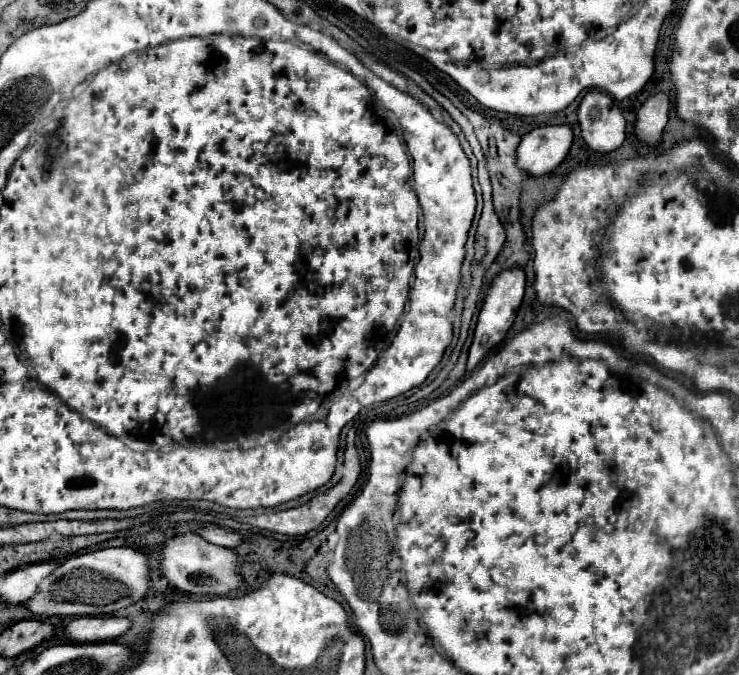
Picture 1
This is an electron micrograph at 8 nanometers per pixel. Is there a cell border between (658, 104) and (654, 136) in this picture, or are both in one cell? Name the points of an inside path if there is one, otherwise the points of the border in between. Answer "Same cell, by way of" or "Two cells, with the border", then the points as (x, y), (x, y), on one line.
Same cell, by way of (658, 120)

